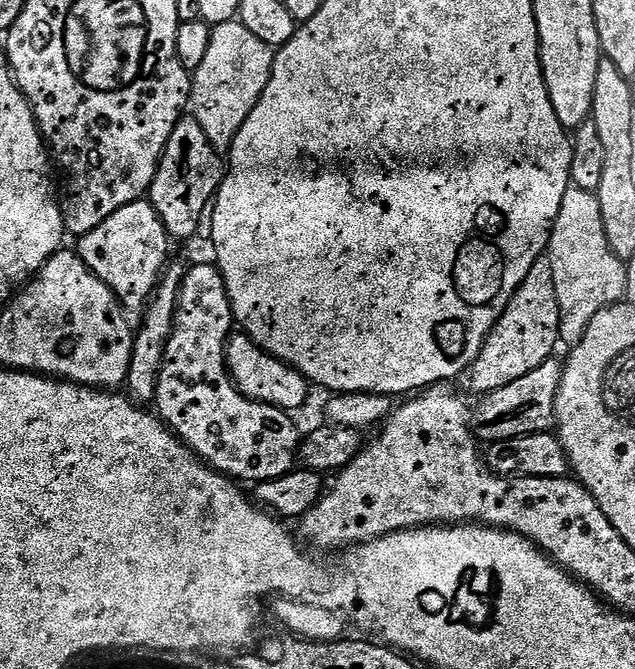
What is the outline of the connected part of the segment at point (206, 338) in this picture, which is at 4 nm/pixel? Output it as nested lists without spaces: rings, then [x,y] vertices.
[[[212,262],[196,264],[192,269],[189,267],[180,283],[176,321],[166,342],[166,354],[158,374],[154,408],[160,419],[168,425],[168,429],[215,472],[221,472],[237,482],[252,480],[253,485],[263,484],[265,480],[282,478],[297,467],[302,432],[296,429],[296,424],[292,421],[295,419],[289,413],[257,400],[247,400],[236,389],[228,372],[224,353],[228,338],[233,332],[232,307],[220,269]]]

